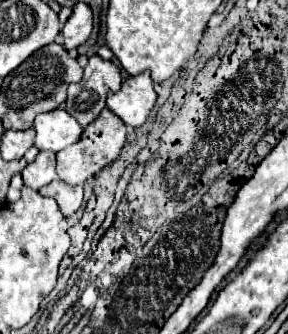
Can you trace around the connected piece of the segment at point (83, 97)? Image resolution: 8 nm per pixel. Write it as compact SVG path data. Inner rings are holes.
M98 54L90 56L84 68L84 78L68 86L66 110L82 124L92 124L106 108L106 96L116 92L122 84L120 68L112 60L104 60Z

